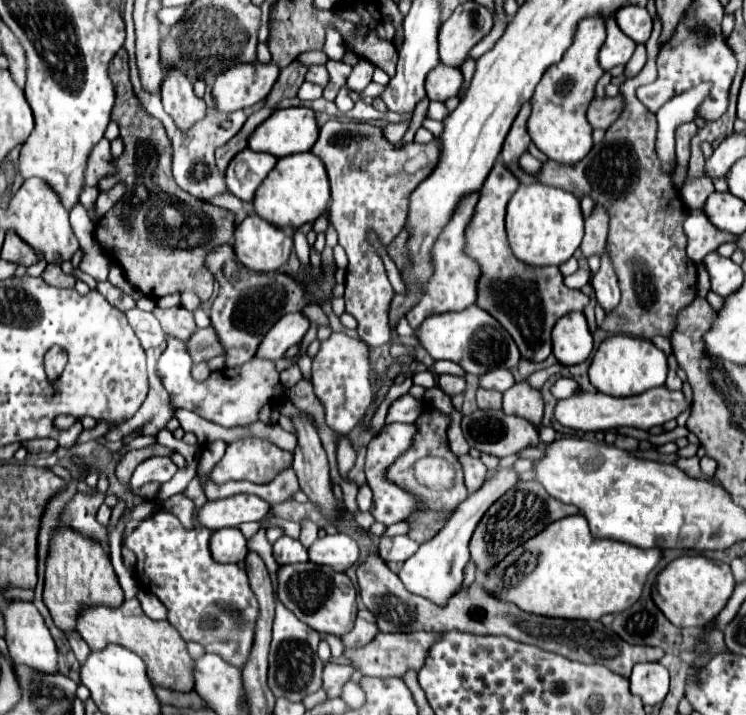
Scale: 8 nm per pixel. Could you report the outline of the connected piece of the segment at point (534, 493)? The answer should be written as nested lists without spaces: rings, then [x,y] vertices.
[[[521,481],[519,485],[511,487],[501,499],[493,503],[493,507],[483,515],[479,521],[469,549],[471,549],[471,559],[477,563],[477,569],[483,573],[487,567],[495,565],[507,551],[513,551],[513,547],[519,547],[519,543],[525,543],[527,539],[535,537],[539,531],[543,531],[549,523],[575,515],[577,509],[575,505],[565,505],[559,499],[551,497],[541,483],[537,481]]]

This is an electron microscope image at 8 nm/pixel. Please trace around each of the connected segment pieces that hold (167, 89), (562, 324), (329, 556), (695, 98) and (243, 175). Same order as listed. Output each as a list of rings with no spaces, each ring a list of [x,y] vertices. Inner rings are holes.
[[[171,71],[165,77],[161,85],[161,99],[167,115],[171,115],[181,131],[191,129],[207,113],[205,101],[193,93],[193,81],[179,71]]]
[[[583,311],[563,315],[553,327],[553,355],[563,365],[583,363],[593,351],[593,337]]]
[[[335,533],[317,539],[307,553],[311,563],[327,565],[333,571],[347,571],[359,559],[359,545],[351,535]]]
[[[703,81],[697,87],[671,97],[657,111],[657,121],[659,121],[657,153],[663,163],[673,163],[673,159],[675,159],[675,129],[677,129],[677,125],[695,119],[695,109],[709,95],[711,87],[713,87],[713,83]]]
[[[245,147],[231,159],[227,167],[225,173],[227,189],[241,201],[253,201],[257,187],[275,167],[275,163],[277,157],[273,157],[271,153],[255,153],[249,147]]]

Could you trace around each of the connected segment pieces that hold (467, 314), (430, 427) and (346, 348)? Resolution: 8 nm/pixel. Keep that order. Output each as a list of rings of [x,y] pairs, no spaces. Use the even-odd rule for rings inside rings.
[[[471,305],[461,313],[443,313],[427,317],[421,323],[421,327],[415,331],[415,337],[435,361],[439,359],[455,361],[467,373],[473,375],[483,375],[495,367],[511,369],[521,359],[519,349],[515,347],[511,335],[497,323],[495,317],[491,317],[487,311],[483,311],[477,305]]]
[[[423,403],[423,411],[415,421],[417,435],[413,439],[413,445],[403,455],[399,455],[397,461],[385,473],[385,477],[391,483],[397,483],[397,487],[415,495],[415,499],[419,501],[417,509],[405,519],[405,523],[409,525],[407,535],[419,545],[433,539],[433,535],[437,535],[439,529],[443,529],[455,507],[469,495],[464,483],[462,466],[449,448],[447,439],[449,425],[451,425],[449,415],[441,413],[431,403]]]
[[[331,333],[327,341],[321,343],[321,351],[313,357],[313,377],[315,395],[325,409],[325,423],[339,435],[347,435],[359,419],[365,415],[373,401],[369,385],[369,349],[363,341],[347,337],[343,333]]]

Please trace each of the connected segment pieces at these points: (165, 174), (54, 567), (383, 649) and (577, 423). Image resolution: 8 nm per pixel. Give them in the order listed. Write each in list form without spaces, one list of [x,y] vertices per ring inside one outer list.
[[[119,49],[117,55],[111,59],[111,63],[109,63],[109,77],[111,77],[113,87],[115,87],[115,107],[113,107],[113,111],[111,111],[111,121],[115,121],[115,123],[119,125],[121,139],[123,139],[123,143],[125,143],[125,151],[123,151],[123,155],[115,161],[117,173],[115,173],[113,177],[103,179],[103,183],[99,185],[99,189],[101,189],[101,191],[107,191],[107,189],[111,189],[117,181],[125,181],[125,183],[127,183],[127,193],[125,193],[125,197],[123,197],[119,203],[115,203],[115,207],[113,207],[107,215],[103,215],[103,217],[97,221],[97,225],[95,225],[95,239],[99,241],[99,245],[103,247],[103,251],[105,251],[105,253],[115,261],[115,263],[119,263],[119,267],[123,269],[127,281],[129,281],[135,289],[139,289],[141,293],[145,293],[145,295],[153,293],[153,297],[163,297],[163,295],[169,295],[169,293],[175,293],[175,291],[179,291],[179,293],[183,293],[183,291],[193,291],[193,293],[199,295],[201,301],[207,301],[207,299],[211,297],[211,293],[213,293],[213,281],[215,281],[215,279],[213,279],[213,275],[203,267],[203,259],[205,259],[207,251],[211,251],[211,247],[217,247],[217,245],[229,243],[229,241],[233,239],[233,231],[235,231],[235,215],[233,215],[231,211],[223,209],[223,207],[215,207],[215,205],[211,205],[211,203],[205,203],[205,201],[201,201],[201,199],[195,199],[193,195],[187,195],[185,191],[179,191],[179,187],[177,187],[175,181],[171,179],[171,143],[167,141],[167,135],[165,135],[165,131],[163,131],[163,125],[161,125],[157,119],[151,119],[151,117],[149,117],[149,115],[147,115],[139,105],[137,105],[137,99],[135,99],[135,95],[133,95],[133,91],[131,91],[131,81],[129,81],[127,51]]]
[[[69,527],[59,529],[59,533],[53,537],[47,557],[47,571],[45,571],[45,591],[43,601],[53,617],[53,623],[63,631],[77,631],[77,617],[81,611],[81,605],[95,607],[111,607],[117,609],[123,603],[123,589],[117,581],[117,575],[111,567],[111,559],[107,551],[91,541],[81,537],[79,533],[71,531]]]
[[[413,631],[413,633],[381,633],[367,647],[345,651],[343,657],[351,659],[355,669],[369,677],[403,677],[407,671],[419,671],[427,659],[433,643],[439,641],[437,633]]]
[[[665,385],[649,389],[641,395],[633,397],[607,397],[603,393],[577,393],[575,397],[561,399],[555,407],[555,417],[563,427],[569,429],[581,429],[581,431],[605,431],[613,427],[637,427],[637,429],[649,429],[655,425],[663,425],[677,415],[681,415],[685,409],[689,409],[689,403],[683,395],[683,391],[669,391]]]

